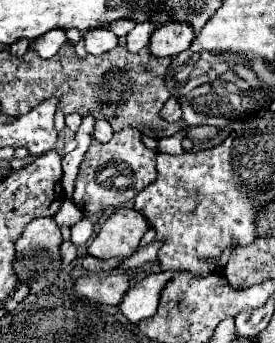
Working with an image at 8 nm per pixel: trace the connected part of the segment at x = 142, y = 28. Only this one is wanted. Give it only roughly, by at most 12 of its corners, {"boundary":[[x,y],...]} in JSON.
{"boundary":[[138,22],[126,36],[126,48],[134,54],[148,46],[152,22]]}

